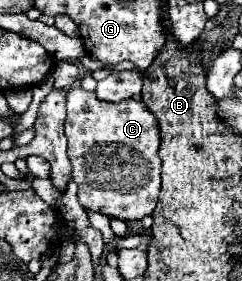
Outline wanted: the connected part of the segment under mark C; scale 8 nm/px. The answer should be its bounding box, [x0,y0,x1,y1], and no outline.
[65,87,161,221]

